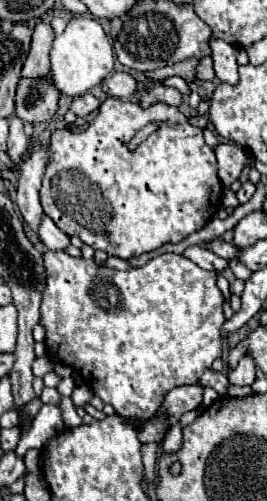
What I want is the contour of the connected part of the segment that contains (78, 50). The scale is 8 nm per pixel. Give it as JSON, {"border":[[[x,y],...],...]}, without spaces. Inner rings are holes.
{"border":[[[74,16],[66,30],[54,38],[54,46],[50,50],[50,76],[54,86],[64,96],[82,96],[94,86],[98,86],[108,74],[114,70],[114,50],[110,40],[106,38],[102,26],[94,18]]]}

